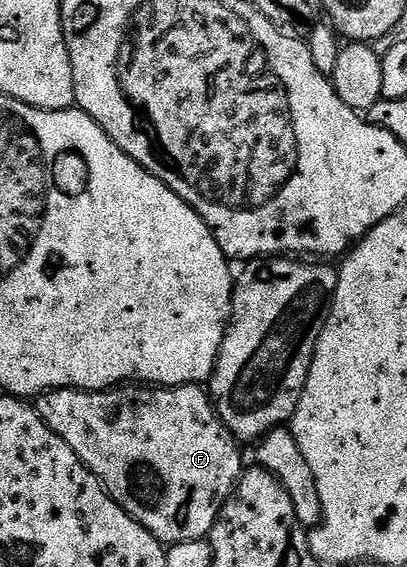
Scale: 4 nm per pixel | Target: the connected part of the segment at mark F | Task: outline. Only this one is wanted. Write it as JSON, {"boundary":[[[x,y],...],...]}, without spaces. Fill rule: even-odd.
{"boundary":[[[126,383],[96,391],[51,389],[36,398],[35,408],[43,423],[97,476],[113,501],[166,546],[208,538],[219,511],[243,472],[242,446],[221,422],[201,385],[146,387],[141,383]]]}

